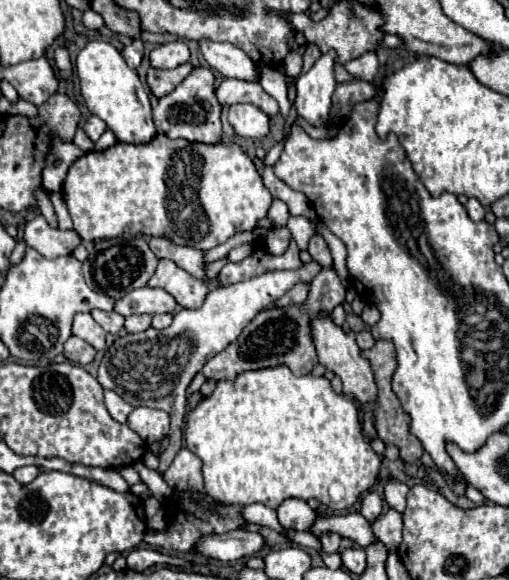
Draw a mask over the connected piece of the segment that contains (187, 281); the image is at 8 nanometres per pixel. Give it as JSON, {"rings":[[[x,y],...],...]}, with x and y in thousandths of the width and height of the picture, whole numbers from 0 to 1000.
{"rings":[[[314,448],[295,493],[334,503],[358,531],[393,531],[413,500],[401,483],[381,479],[338,448]]]}

